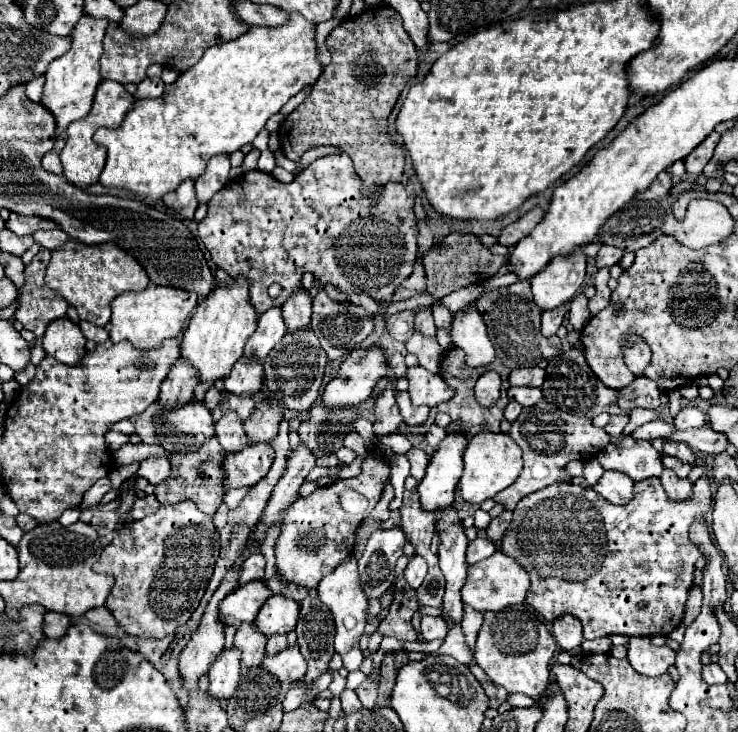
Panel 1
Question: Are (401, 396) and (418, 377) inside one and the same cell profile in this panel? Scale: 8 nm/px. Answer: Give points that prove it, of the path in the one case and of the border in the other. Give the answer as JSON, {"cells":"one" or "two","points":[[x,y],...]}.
{"cells":"two","points":[[407,390],[409,392],[411,403],[413,403],[413,405],[429,406],[430,408]]}

